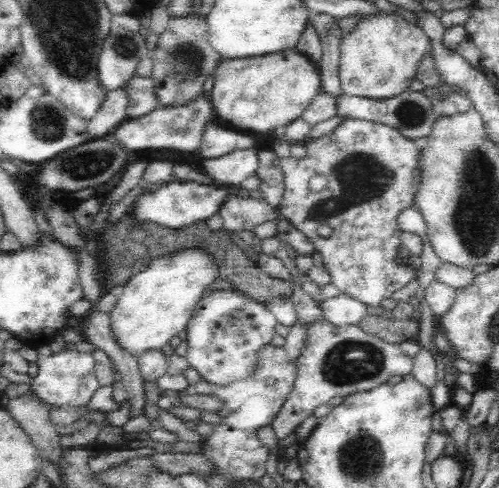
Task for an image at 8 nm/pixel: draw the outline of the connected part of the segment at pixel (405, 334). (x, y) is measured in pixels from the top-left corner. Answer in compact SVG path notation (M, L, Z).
M375 312L368 313L358 323L358 326L367 334L377 336L383 341L400 344L404 341L416 341L419 333L417 320L398 320L385 318Z

